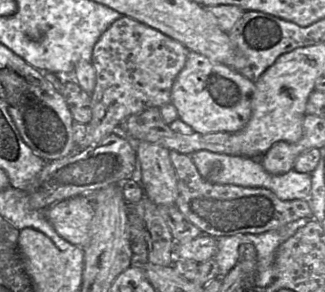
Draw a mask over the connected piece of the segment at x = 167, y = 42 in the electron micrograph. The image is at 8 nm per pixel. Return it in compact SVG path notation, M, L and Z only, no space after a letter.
M122 16L114 21L93 48L91 63L96 83L90 93L92 119L84 139L71 154L118 132L127 117L170 103L174 81L184 68L188 54L189 50L178 41L133 18Z

